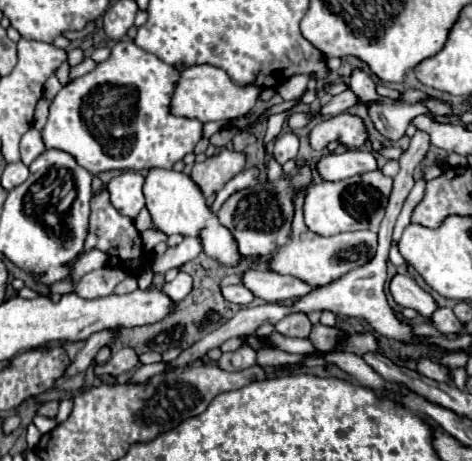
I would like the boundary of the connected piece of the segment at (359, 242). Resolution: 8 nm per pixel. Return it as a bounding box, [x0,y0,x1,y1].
[269,189,377,287]

